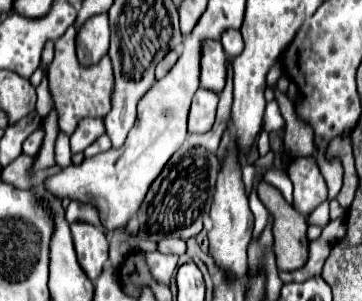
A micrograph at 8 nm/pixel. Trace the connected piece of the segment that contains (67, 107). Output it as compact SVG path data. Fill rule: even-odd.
M70 26L66 34L54 42L56 46L54 58L48 70L50 94L58 110L58 126L66 136L70 136L70 132L76 130L82 118L88 118L88 116L104 118L112 108L112 92L114 92L114 74L112 74L110 58L104 56L96 66L90 66L90 68L78 64L76 50L74 50L74 38L76 38L76 28Z

